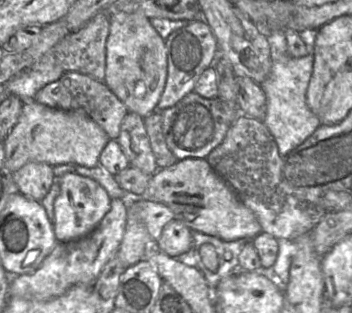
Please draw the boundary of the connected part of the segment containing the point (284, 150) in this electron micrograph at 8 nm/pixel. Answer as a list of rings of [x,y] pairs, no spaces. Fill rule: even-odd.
[[[265,31],[271,52],[271,70],[260,84],[267,100],[267,111],[263,123],[275,138],[280,155],[285,156],[301,145],[321,125],[319,118],[310,110],[306,94],[313,72],[314,55],[309,52],[299,58],[287,52],[284,31]]]

